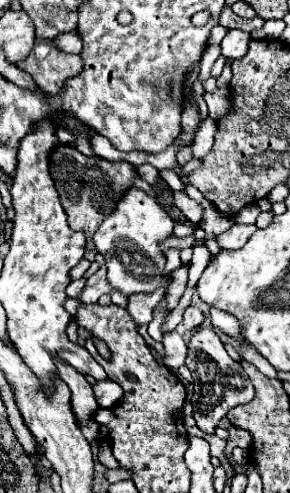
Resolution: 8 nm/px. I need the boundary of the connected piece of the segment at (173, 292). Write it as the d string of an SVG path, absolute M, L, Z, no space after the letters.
M180 264L172 272L172 282L170 282L170 288L168 288L168 294L166 294L166 300L168 300L168 308L170 310L176 308L176 304L182 298L186 286L188 286L188 264Z

